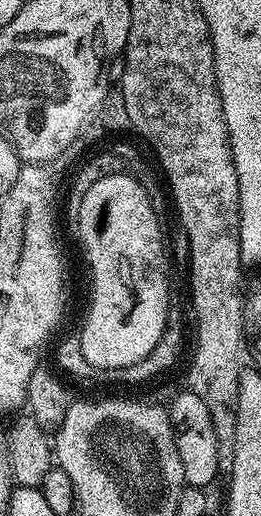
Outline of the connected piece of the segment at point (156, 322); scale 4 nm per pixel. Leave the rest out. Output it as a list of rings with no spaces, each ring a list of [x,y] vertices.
[[[101,179],[98,187],[88,189],[80,201],[80,211],[77,213],[76,222],[78,222],[78,239],[81,249],[90,250],[90,259],[92,260],[92,286],[94,292],[90,295],[90,312],[86,315],[86,324],[80,329],[81,350],[89,365],[97,367],[99,364],[121,365],[130,363],[132,357],[141,357],[146,355],[146,350],[154,347],[154,338],[158,331],[162,331],[162,276],[166,274],[165,267],[162,266],[162,246],[158,243],[158,227],[154,227],[154,215],[150,215],[150,207],[146,207],[146,195],[130,183],[130,179]]]

